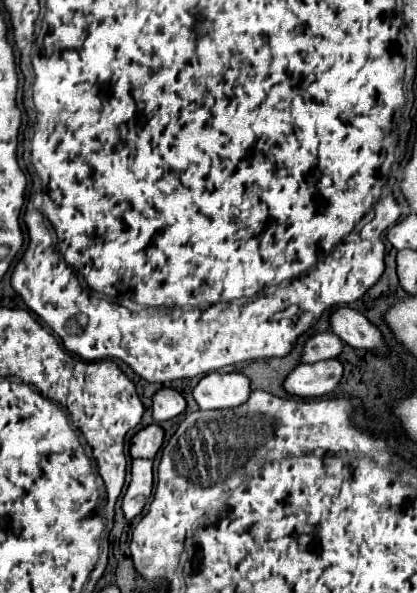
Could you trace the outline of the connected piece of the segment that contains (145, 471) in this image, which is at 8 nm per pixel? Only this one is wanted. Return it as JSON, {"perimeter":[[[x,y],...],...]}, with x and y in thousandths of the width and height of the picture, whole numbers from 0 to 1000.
{"perimeter":[[[319,776],[314,782],[314,816],[295,836],[295,863],[305,877],[319,877],[338,867],[353,840],[367,823],[367,779],[362,776]]]}

